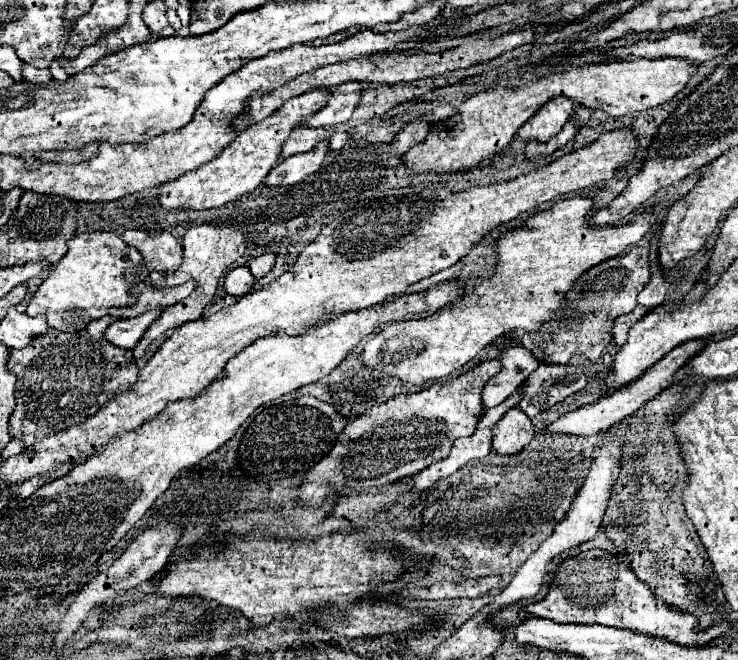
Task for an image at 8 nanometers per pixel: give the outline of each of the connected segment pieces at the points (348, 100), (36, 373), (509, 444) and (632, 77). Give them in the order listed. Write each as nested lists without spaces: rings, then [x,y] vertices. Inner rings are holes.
[[[345,82],[345,84],[337,86],[337,90],[333,92],[333,100],[305,124],[313,126],[313,128],[319,128],[319,126],[331,128],[333,124],[347,122],[351,118],[353,110],[359,106],[361,96],[363,96],[361,82]]]
[[[111,316],[93,320],[81,332],[61,332],[51,328],[47,334],[37,336],[35,344],[21,350],[9,348],[7,370],[17,376],[15,410],[11,424],[11,438],[21,440],[25,448],[33,446],[41,436],[55,436],[67,428],[95,416],[117,394],[127,392],[137,380],[137,364],[131,362],[131,350],[109,344],[103,336]]]
[[[515,406],[507,410],[501,420],[493,426],[493,448],[499,454],[515,454],[525,444],[529,444],[533,436],[535,430],[529,416],[525,416],[525,412]]]
[[[677,58],[617,60],[549,74],[525,82],[521,88],[499,86],[495,90],[485,90],[465,100],[459,106],[457,116],[433,124],[427,140],[407,150],[405,164],[417,172],[449,172],[471,168],[505,148],[513,134],[553,96],[567,96],[585,108],[601,108],[611,116],[623,116],[627,112],[647,110],[669,102],[677,92],[685,88],[693,72],[693,62]]]

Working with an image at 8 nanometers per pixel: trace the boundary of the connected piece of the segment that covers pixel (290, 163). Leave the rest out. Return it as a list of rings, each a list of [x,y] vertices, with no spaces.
[[[321,144],[321,148],[315,148],[313,152],[289,156],[267,174],[265,184],[267,186],[295,186],[321,168],[325,154],[327,154],[327,144]]]

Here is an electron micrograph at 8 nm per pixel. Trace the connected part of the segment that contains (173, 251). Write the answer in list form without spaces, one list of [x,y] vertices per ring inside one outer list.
[[[125,230],[123,240],[143,254],[143,264],[149,270],[161,270],[165,276],[171,276],[183,260],[181,244],[165,230],[159,230],[155,236],[147,230]]]

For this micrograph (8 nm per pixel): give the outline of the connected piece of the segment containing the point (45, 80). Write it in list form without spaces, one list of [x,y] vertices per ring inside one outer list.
[[[23,64],[23,68],[25,68],[23,76],[25,76],[27,82],[31,82],[31,84],[49,84],[49,82],[51,82],[51,72],[49,72],[49,68],[39,70],[39,68],[33,68],[33,66],[29,66],[29,64]]]

